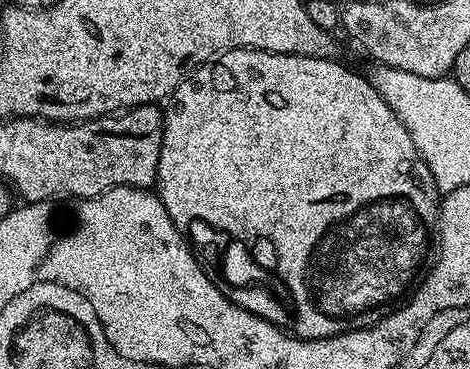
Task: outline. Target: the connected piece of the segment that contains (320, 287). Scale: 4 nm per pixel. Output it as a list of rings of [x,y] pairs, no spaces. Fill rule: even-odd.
[[[229,49],[226,53],[218,53],[216,57],[201,62],[184,81],[180,81],[174,87],[167,101],[168,104],[163,109],[165,130],[163,131],[163,147],[159,151],[155,192],[161,198],[163,207],[167,207],[167,215],[171,215],[175,227],[188,240],[193,254],[196,255],[197,262],[203,267],[205,274],[213,280],[215,287],[219,287],[219,291],[223,291],[223,295],[227,295],[227,299],[231,299],[239,307],[243,307],[263,319],[267,319],[272,325],[278,325],[279,328],[292,333],[293,336],[304,337],[305,340],[310,341],[320,337],[334,337],[340,333],[348,333],[350,329],[366,329],[368,325],[374,325],[376,321],[383,320],[390,313],[394,303],[400,302],[414,288],[413,276],[417,272],[419,272],[418,274],[422,272],[421,265],[428,266],[431,261],[431,250],[434,248],[437,232],[439,190],[431,175],[431,167],[427,167],[427,163],[418,157],[415,143],[411,143],[411,135],[407,135],[407,127],[403,127],[403,123],[399,123],[395,111],[391,111],[391,107],[387,107],[387,103],[379,95],[379,91],[375,91],[375,87],[371,87],[368,76],[361,74],[360,77],[355,70],[340,65],[337,59],[327,57],[300,57],[297,53],[265,53],[261,49]]]

